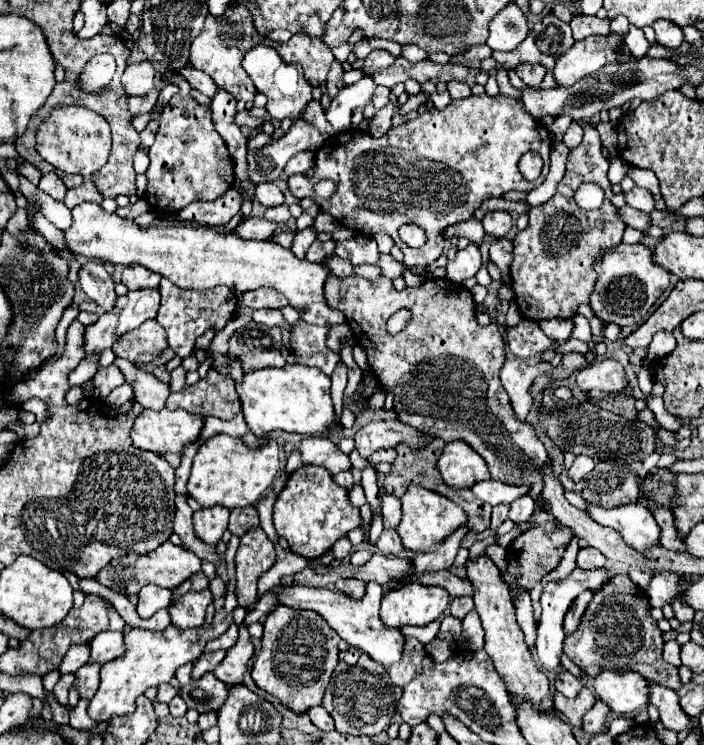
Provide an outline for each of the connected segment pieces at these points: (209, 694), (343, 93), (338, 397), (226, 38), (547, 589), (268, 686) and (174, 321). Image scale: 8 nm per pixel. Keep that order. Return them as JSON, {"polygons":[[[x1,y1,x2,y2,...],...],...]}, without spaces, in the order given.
{"polygons":[[[206,672,200,680,192,680,190,684,180,688,180,696,188,704,188,708,198,710,200,714,208,710,218,710,226,694,228,694,226,684,216,680,212,672]],[[364,76,362,80,358,80,352,86,346,86,338,92,336,98,332,98,330,106,324,110,326,112,326,120,332,124,334,132,348,132,350,130,350,116,354,108,362,108,370,102,372,92,374,92,376,84,370,76]],[[338,362,338,366,334,368,330,380,332,380,330,396,332,396,332,402,334,402,334,414,340,418,340,412,344,408,344,404,342,404,342,392,346,388,346,364,344,362]],[[234,4,234,6,228,8,224,20,214,18,212,14,206,16,202,32,192,42,188,62,190,62,190,66,194,66,198,70,204,70,206,74,210,74,214,78,214,82,222,90,230,92,236,100,250,102,250,100,254,100,256,88,254,88,250,76,244,72,244,68,242,68,240,62,242,62,244,54,252,46,258,46,258,44,264,44,264,42,266,42,266,38,256,36,256,28,252,28,252,20,248,16,248,10,244,10,242,4]],[[574,568,570,572,568,578,564,580,556,580,556,582,548,582,544,588,542,588,542,594,540,594,540,604,542,604,542,620,540,620,540,630,538,630,538,638,536,638,536,654,538,654,538,660,540,664,546,668,546,670,560,670,560,656,562,656,562,642,566,638,564,634,564,628,562,628,562,620,570,608,570,604,576,600,576,596,584,590,590,590,590,588,600,588,604,582,606,582,606,576,608,572,604,568,600,570,580,570,580,568]],[[276,606,264,622,262,648,252,664,250,676,260,690,272,694,282,706,294,714,304,714,322,704,324,690,338,664,338,642,340,636,316,612]],[[162,278,158,290,162,294,162,302,160,302,156,320,164,326,164,330,168,334,168,346,182,358,192,354,194,342,198,336,202,336,208,328,214,328,216,332,222,330,238,308,238,304,236,304,238,298,232,292,228,292,228,288,224,288,224,286,216,286,212,290,204,290,204,292,180,290,170,280]]]}

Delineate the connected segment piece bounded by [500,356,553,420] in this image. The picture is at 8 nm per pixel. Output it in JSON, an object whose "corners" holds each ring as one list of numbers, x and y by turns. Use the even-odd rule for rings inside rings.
{"corners":[[506,358,502,370,500,370,500,380,502,386,506,388,512,408,516,412,516,416,520,416,522,420,526,418,526,414,532,408,532,398,528,396,528,388,532,384,532,380,544,372,552,370,553,366,546,361,541,361,536,366,526,364,522,358]]}

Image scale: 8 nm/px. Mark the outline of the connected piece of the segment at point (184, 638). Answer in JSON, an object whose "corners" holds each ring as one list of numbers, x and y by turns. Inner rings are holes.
{"corners":[[220,608,220,610,216,610,210,626,200,626,200,628,192,628,192,630,178,630,174,626,166,626,164,630,142,630,142,628,130,630,126,634,126,654,102,666,100,688,94,694,94,698,90,700,88,714,96,722,106,722,112,716,122,716,122,714,134,712,134,708,136,708,134,700,140,694,144,694,146,688,158,686,162,682,170,682,176,668,180,668,186,662,194,662,202,654,206,642,222,636,232,624,234,624,232,614,228,614,224,608]]}

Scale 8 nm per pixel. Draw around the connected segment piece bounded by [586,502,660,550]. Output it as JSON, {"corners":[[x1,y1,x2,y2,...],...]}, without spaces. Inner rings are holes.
{"corners":[[642,502,624,504,610,510,596,504,588,504,586,512,594,522,620,532,626,544,630,544,636,550,646,550,660,540,660,528]]}

